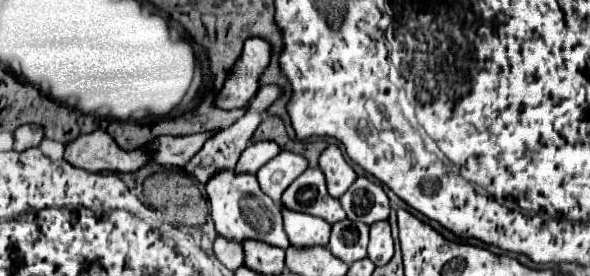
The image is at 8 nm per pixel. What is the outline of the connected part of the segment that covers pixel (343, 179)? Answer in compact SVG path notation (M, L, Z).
M328 145L320 155L320 169L326 177L328 193L332 197L340 197L348 191L348 187L356 181L356 171L346 163L338 145Z

